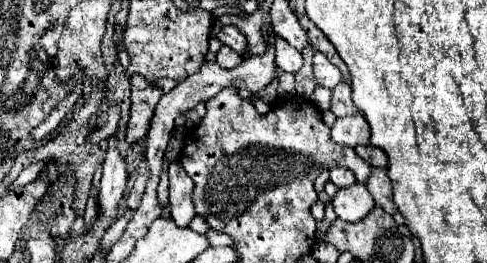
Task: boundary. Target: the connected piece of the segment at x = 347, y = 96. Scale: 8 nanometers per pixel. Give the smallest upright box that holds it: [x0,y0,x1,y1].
[331,81,359,117]

